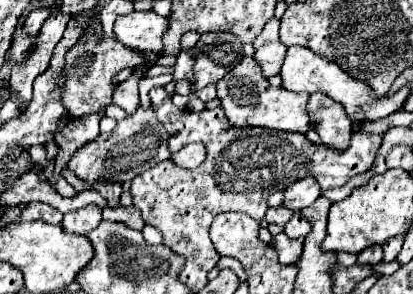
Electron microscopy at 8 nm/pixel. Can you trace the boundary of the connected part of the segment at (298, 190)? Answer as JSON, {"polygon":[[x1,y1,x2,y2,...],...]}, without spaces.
{"polygon":[[313,177,299,179,285,189,285,207,291,211,301,211,309,207,319,195,321,195,319,183]]}

